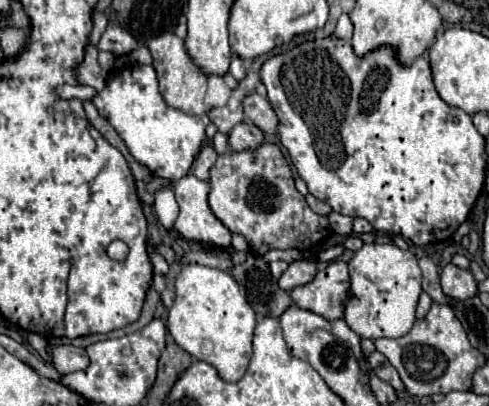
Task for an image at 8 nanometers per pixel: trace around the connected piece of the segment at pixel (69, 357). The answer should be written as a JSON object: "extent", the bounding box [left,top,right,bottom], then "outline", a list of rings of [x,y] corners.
{"extent":[52,345,90,375],"outline":[[[58,345],[52,351],[52,365],[60,375],[82,371],[88,367],[88,363],[90,363],[90,359],[82,347]]]}

